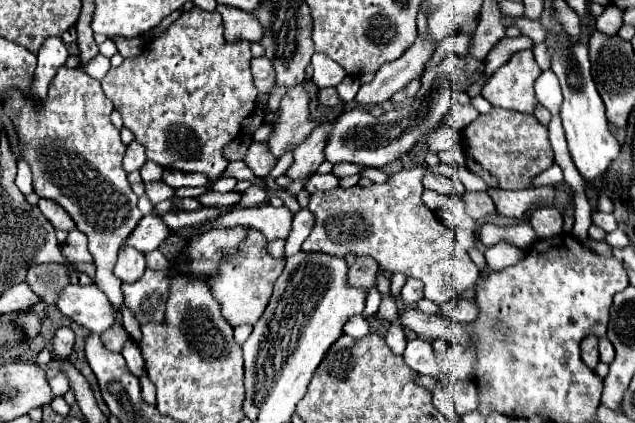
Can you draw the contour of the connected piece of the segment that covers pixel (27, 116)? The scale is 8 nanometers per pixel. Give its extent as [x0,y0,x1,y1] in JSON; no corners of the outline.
[17,67,143,311]

